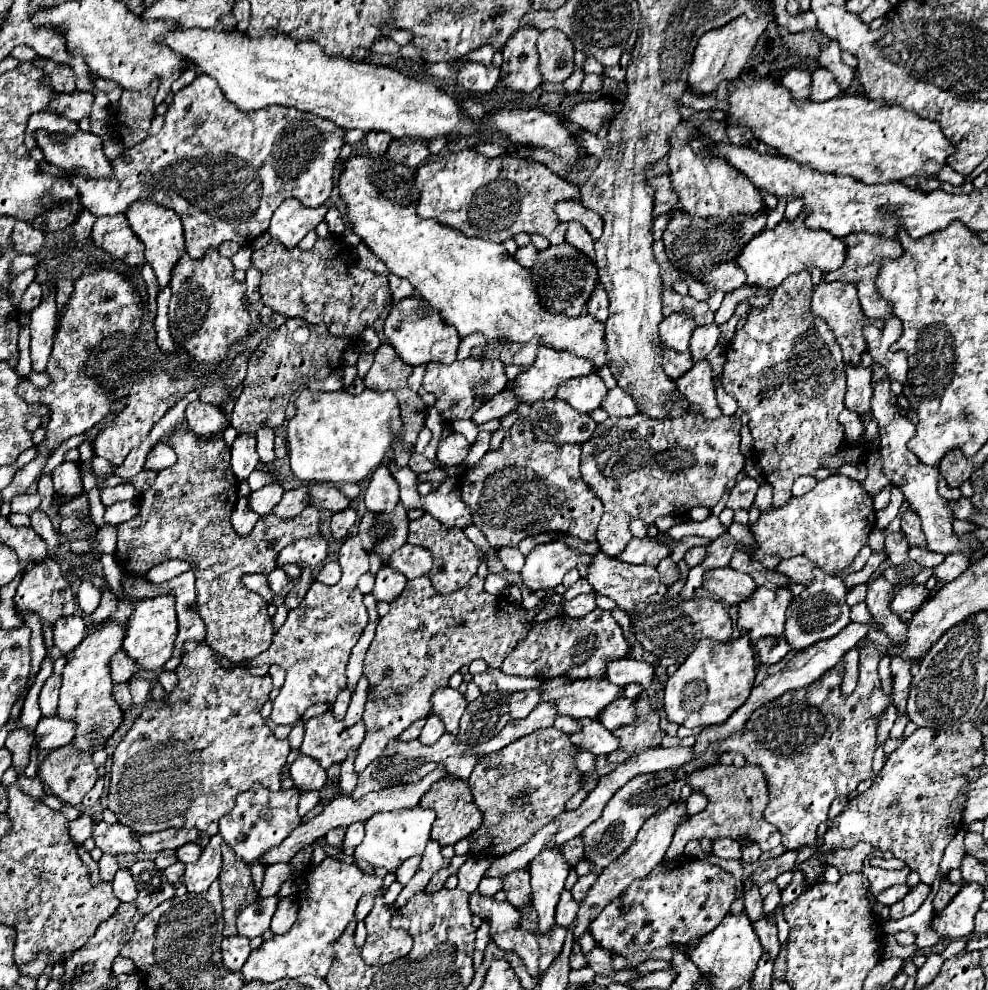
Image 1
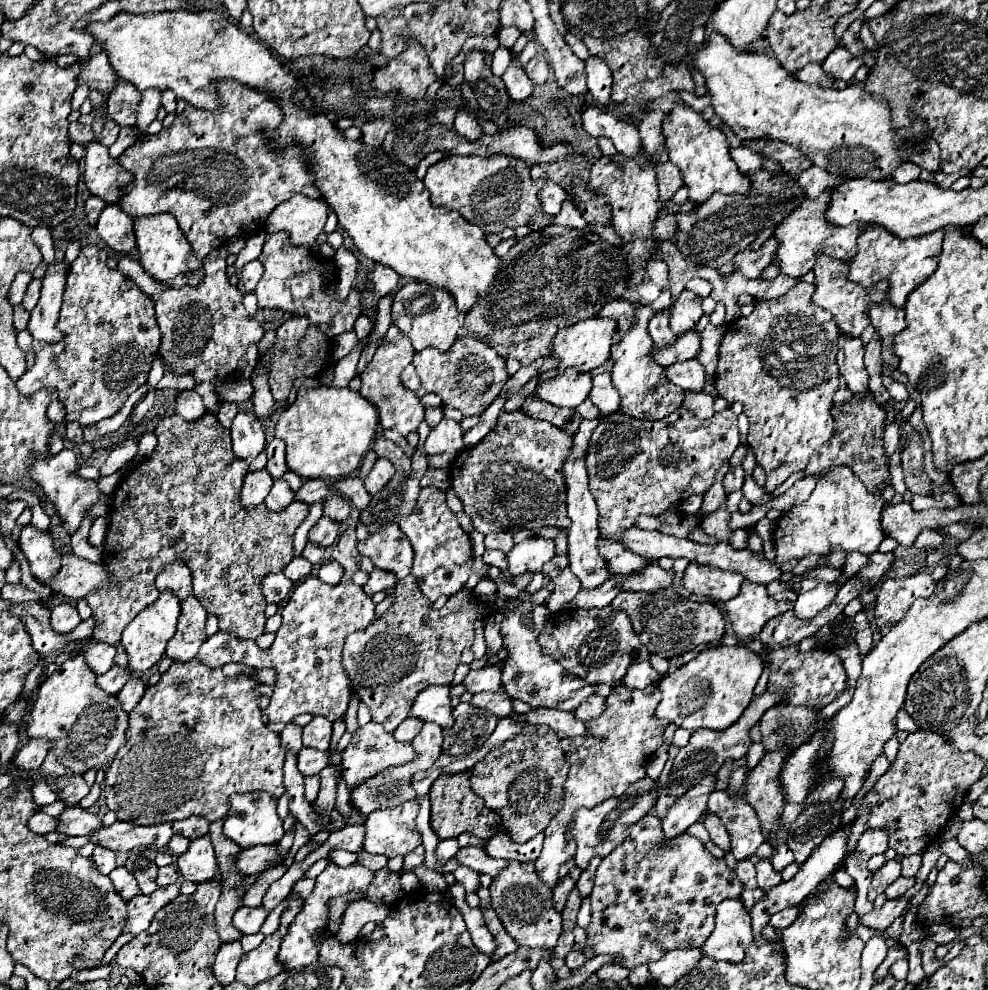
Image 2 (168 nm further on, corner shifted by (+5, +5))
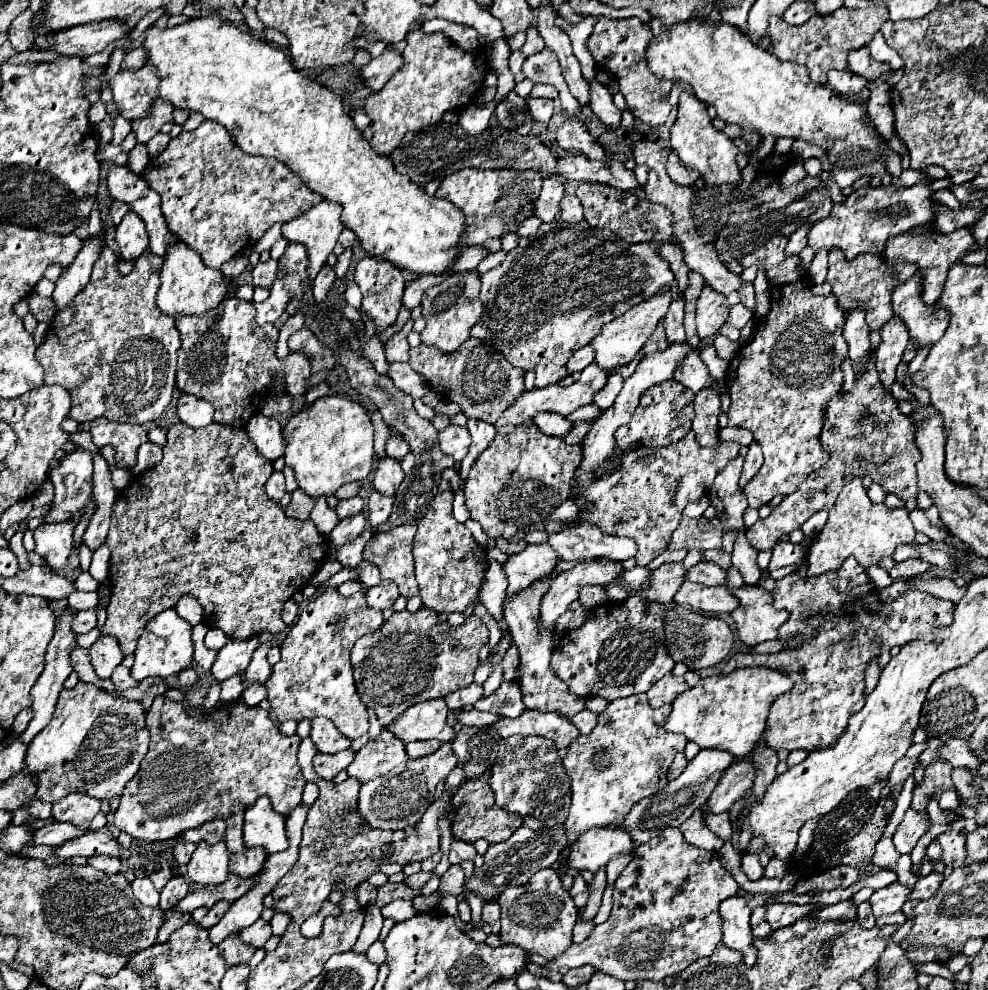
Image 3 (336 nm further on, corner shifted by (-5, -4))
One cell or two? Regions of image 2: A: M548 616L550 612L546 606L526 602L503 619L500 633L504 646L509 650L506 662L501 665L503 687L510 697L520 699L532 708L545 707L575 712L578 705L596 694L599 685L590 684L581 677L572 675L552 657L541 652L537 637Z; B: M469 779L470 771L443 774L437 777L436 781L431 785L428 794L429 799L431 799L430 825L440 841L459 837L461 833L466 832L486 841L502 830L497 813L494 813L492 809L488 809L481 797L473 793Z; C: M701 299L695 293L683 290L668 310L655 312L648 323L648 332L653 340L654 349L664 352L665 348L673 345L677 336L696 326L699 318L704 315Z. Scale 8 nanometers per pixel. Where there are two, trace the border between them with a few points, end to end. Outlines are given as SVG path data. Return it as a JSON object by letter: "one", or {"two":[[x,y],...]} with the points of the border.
{"A":"one","B":"one","C":{"two":[[668,310],[668,326],[676,336]]}}

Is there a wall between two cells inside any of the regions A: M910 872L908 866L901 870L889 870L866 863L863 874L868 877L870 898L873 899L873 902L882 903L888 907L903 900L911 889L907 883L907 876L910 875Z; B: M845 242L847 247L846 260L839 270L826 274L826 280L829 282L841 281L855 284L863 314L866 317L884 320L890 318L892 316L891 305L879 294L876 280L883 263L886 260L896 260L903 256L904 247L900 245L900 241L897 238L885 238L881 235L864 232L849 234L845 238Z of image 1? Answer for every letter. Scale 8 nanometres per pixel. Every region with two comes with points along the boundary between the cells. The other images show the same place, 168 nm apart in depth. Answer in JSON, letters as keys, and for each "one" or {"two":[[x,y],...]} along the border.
{"A":{"two":[[906,883],[894,884],[880,891],[872,898]]},"B":"one"}

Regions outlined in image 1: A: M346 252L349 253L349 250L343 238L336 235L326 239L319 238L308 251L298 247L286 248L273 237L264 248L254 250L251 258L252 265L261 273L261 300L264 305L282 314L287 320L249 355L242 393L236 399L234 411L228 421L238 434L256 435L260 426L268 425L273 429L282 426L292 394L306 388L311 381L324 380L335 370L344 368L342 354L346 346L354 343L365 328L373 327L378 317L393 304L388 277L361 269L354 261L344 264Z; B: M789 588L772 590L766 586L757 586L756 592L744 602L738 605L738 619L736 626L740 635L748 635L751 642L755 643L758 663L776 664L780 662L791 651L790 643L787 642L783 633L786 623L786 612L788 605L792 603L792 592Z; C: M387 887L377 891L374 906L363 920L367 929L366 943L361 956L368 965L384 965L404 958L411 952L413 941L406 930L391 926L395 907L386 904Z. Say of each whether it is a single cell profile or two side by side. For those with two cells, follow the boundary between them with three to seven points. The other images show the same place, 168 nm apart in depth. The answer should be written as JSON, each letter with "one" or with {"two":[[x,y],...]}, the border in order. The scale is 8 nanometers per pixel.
{"A":{"two":[[287,319],[298,316],[311,323],[322,322],[334,335],[347,336],[354,341]]},"B":{"two":[[783,636],[764,636],[754,642]]},"C":"one"}

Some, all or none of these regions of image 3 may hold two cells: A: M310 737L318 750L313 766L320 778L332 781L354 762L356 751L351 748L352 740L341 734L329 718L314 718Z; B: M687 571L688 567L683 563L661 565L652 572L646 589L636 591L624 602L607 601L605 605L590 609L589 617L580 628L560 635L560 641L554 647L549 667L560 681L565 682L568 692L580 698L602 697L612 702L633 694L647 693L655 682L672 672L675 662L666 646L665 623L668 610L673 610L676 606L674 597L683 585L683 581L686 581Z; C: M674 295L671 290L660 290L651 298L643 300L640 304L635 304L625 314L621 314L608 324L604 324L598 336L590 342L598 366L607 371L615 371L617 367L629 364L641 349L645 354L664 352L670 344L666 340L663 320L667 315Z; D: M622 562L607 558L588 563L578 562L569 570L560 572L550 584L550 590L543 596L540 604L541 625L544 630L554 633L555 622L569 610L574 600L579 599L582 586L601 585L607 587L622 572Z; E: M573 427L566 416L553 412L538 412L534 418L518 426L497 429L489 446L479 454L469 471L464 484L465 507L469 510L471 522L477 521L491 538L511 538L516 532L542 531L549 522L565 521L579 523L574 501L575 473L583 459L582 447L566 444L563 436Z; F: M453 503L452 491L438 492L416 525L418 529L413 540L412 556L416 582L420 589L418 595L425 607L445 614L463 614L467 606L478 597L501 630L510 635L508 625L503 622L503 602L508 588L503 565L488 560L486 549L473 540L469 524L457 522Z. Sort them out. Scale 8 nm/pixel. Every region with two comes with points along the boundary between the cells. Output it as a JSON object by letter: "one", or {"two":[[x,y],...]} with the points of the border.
{"A":{"two":[[350,747],[331,754],[318,751]]},"B":{"two":[[635,594],[646,596],[651,600],[659,602],[673,601]]},"C":{"two":[[662,321],[652,331],[642,348]]},"D":"one","E":{"two":[[532,418],[532,421],[544,433],[558,436],[561,439]]},"F":{"two":[[489,561],[477,594],[478,596]]}}

